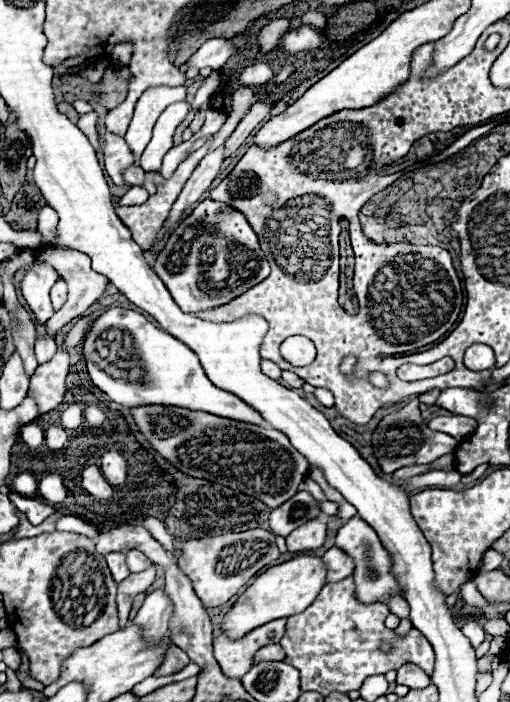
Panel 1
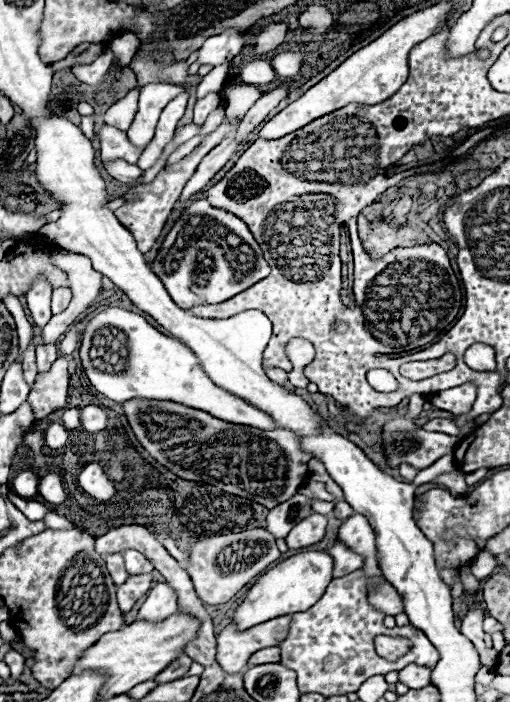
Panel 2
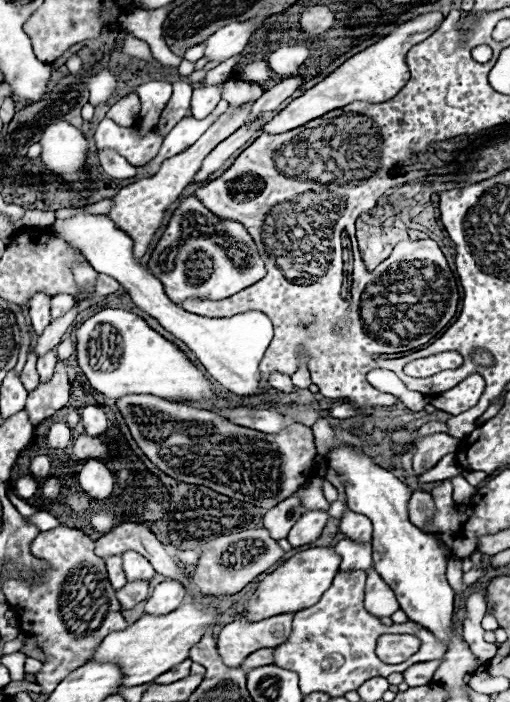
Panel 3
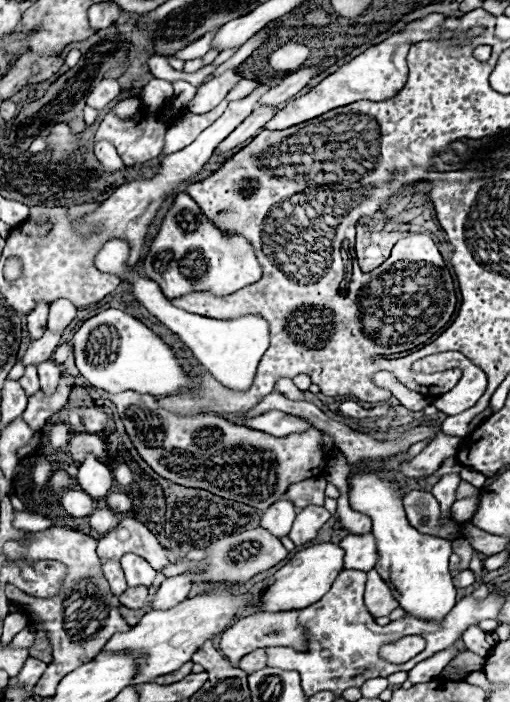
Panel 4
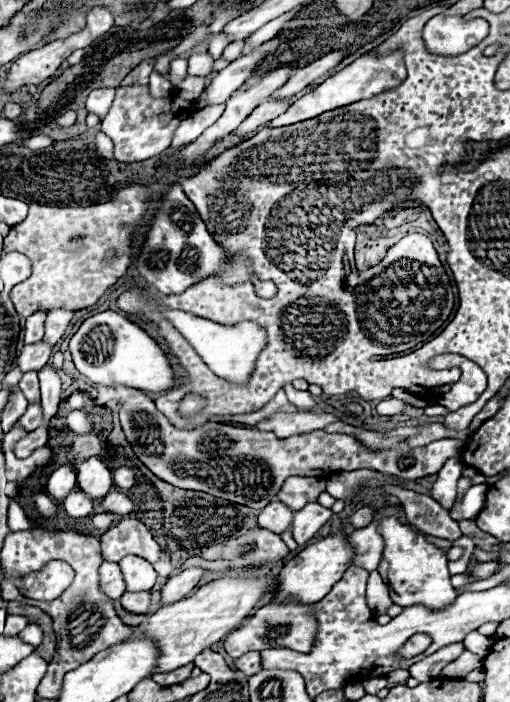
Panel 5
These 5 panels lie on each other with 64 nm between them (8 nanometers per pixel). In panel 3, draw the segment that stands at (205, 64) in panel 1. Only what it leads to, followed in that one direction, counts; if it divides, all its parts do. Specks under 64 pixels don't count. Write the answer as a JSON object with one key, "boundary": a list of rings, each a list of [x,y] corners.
{"boundary":[[[258,16],[250,22],[244,24],[228,24],[226,28],[220,28],[218,32],[214,32],[208,40],[206,40],[206,52],[204,58],[208,58],[208,62],[222,62],[228,60],[236,54],[240,54],[246,46],[246,42],[250,40],[252,32],[266,20],[268,16]]]}

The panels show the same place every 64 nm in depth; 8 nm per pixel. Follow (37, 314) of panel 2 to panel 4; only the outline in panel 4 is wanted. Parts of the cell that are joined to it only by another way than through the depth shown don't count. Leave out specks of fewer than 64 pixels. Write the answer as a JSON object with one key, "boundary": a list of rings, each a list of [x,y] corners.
{"boundary":[[[38,302],[36,308],[28,314],[28,330],[32,340],[38,340],[46,332],[46,322],[48,322],[48,302]]]}

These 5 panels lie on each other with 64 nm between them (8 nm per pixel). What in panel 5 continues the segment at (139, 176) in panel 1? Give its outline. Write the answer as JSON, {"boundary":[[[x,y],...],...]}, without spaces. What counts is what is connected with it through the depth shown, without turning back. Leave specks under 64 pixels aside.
{"boundary":[[[100,131],[96,135],[96,152],[98,152],[100,158],[104,158],[106,162],[112,162],[112,160],[114,160],[112,140],[108,140],[108,136],[104,136]]]}

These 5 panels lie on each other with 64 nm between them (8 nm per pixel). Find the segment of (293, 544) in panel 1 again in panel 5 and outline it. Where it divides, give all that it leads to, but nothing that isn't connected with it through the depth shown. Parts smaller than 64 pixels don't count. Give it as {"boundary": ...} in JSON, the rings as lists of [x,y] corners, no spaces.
{"boundary":[[[310,502],[306,504],[302,510],[296,512],[294,516],[294,524],[292,524],[292,536],[298,544],[308,542],[310,538],[314,538],[314,534],[332,518],[332,510]]]}

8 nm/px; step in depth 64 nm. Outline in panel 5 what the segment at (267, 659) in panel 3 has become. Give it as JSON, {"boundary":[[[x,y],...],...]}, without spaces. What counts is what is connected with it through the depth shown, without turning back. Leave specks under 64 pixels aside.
{"boundary":[[[258,650],[246,652],[244,656],[236,658],[232,664],[234,664],[234,668],[242,670],[246,676],[254,676],[256,672],[262,670],[262,658],[260,658],[260,652]]]}

